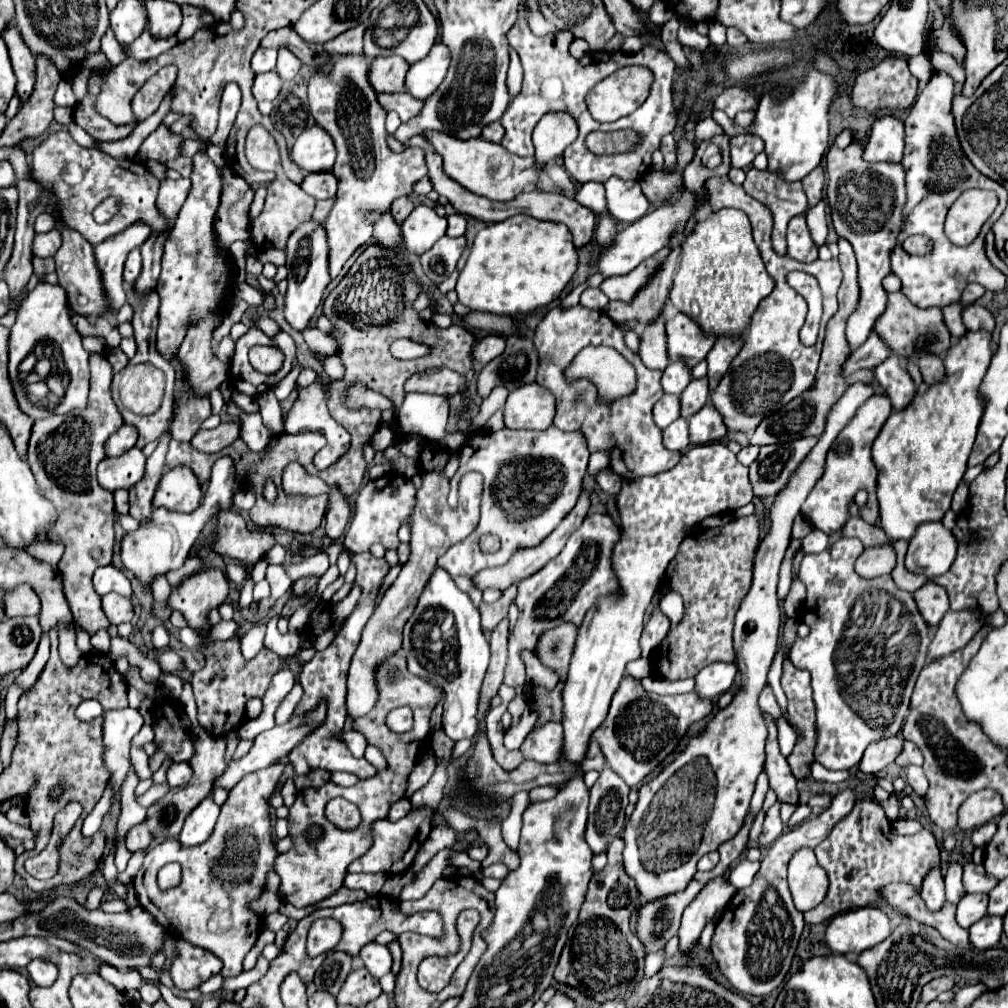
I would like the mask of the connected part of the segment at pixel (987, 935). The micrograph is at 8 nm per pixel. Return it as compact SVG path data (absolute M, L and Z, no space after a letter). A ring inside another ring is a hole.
M984 916L976 924L968 928L968 936L974 948L986 950L1000 942L1002 936L1002 918L1000 916Z

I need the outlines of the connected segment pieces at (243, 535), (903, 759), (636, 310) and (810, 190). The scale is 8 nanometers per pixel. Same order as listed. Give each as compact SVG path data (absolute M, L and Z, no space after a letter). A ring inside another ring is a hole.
M226 510L218 514L218 522L214 528L214 544L212 550L230 556L246 566L252 566L276 544L270 532L250 530L244 516L236 510Z
M904 742L904 748L902 748L902 752L898 754L896 764L900 764L900 766L906 766L906 764L916 764L916 766L920 766L920 764L922 764L922 752L920 752L912 742Z
M670 244L670 256L666 258L666 264L662 264L658 276L654 276L654 280L650 280L650 284L642 288L644 292L638 292L638 296L634 296L630 304L610 302L606 306L606 314L616 322L626 322L626 320L638 320L640 324L652 322L668 304L678 254L680 254L680 244Z
M818 166L814 168L814 172L810 172L808 176L802 178L804 184L804 192L808 196L810 206L816 206L822 200L822 188L824 188L824 168Z

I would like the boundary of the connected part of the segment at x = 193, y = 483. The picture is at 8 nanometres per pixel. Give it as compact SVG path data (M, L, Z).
M186 466L170 468L164 472L152 504L172 512L194 512L200 506L202 490L194 472Z

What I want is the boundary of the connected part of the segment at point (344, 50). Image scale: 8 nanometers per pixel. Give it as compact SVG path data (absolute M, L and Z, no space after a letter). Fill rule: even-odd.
M360 24L356 28L346 30L342 36L336 36L334 40L324 44L324 50L334 56L350 56L350 54L362 54L362 36L366 26Z

